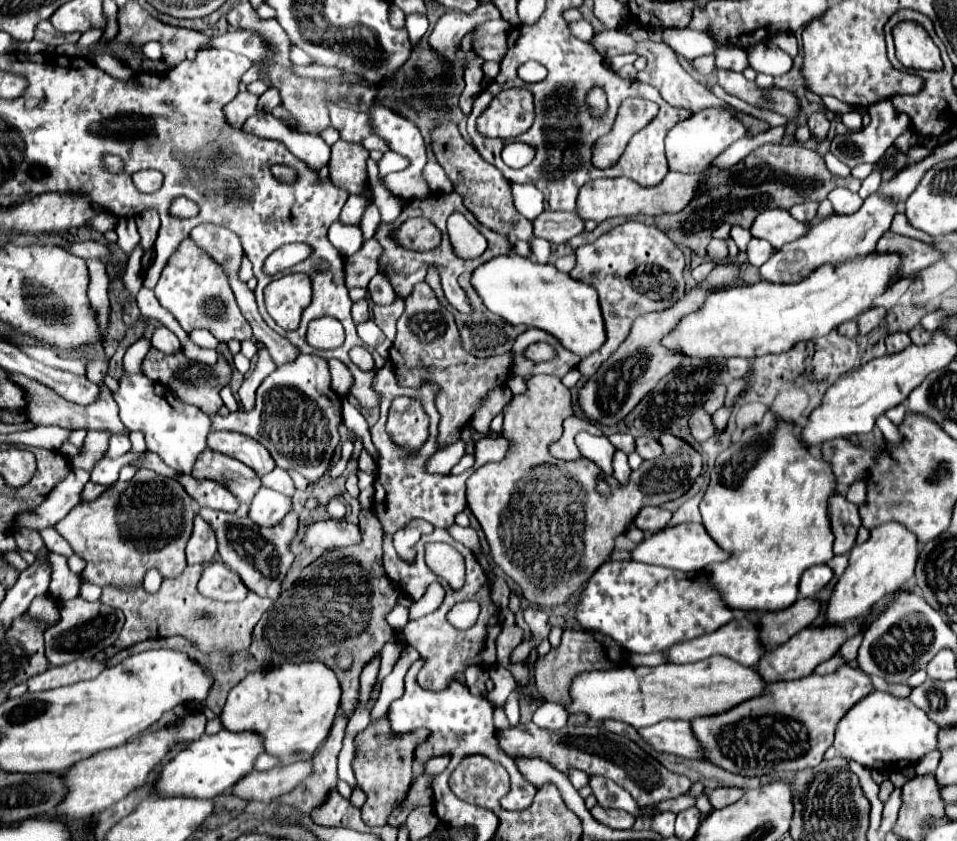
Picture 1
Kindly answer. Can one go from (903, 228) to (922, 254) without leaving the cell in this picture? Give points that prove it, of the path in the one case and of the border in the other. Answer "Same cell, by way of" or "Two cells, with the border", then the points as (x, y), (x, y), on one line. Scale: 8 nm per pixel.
Two cells, with the border (890, 230), (893, 231), (893, 233), (909, 236), (913, 239), (921, 240), (926, 244), (930, 244)

